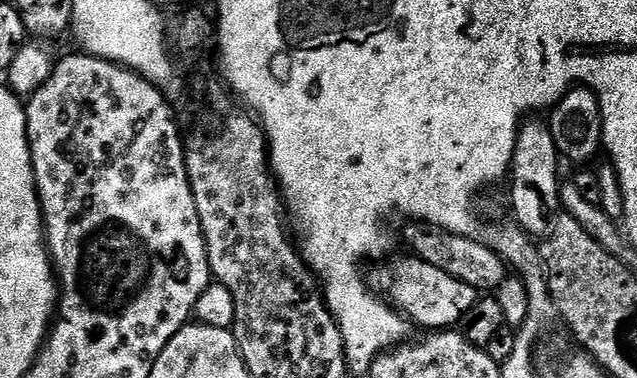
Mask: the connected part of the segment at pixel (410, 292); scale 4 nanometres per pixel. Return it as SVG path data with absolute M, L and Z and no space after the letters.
M417 257L402 259L399 263L391 265L387 271L378 275L378 283L387 291L389 302L411 324L419 323L431 332L443 329L454 329L461 324L464 313L476 305L480 293L472 289L472 285L464 285L464 281L456 281L444 269L436 269L436 265L428 265L424 260Z

